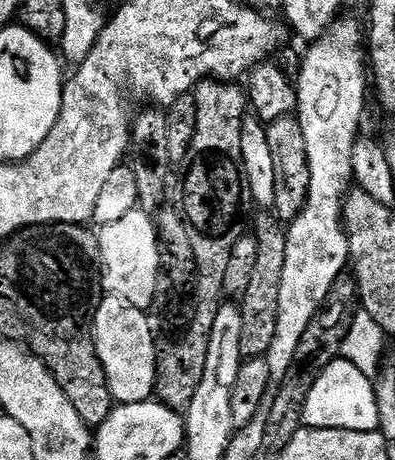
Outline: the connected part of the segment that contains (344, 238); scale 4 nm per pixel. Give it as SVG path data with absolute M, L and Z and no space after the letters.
M340 17L331 24L329 31L309 44L310 52L307 53L306 59L301 60L300 66L297 68L296 86L298 88L298 109L296 118L300 121L300 129L304 129L304 145L308 145L308 169L310 170L310 192L306 198L306 204L302 206L302 211L292 220L286 231L286 252L284 253L284 277L280 281L280 309L278 310L278 320L276 321L276 337L272 340L272 349L268 349L265 359L268 361L268 373L270 374L271 384L279 385L284 381L284 377L288 377L288 369L292 369L292 361L296 353L296 345L300 345L300 337L304 337L304 329L308 329L308 325L312 321L312 317L322 308L323 301L328 297L328 293L332 289L332 285L336 280L343 278L346 262L352 259L350 253L350 236L347 228L342 227L342 198L346 195L346 190L352 187L354 177L353 161L354 146L357 145L360 138L358 130L362 127L362 118L366 115L366 85L368 89L368 59L364 54L364 27L357 23L354 19L346 19Z

